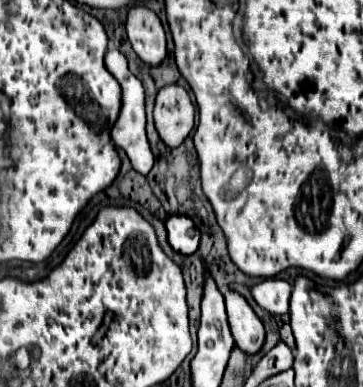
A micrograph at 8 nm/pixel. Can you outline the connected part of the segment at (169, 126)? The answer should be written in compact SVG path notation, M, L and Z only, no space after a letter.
M164 86L156 96L154 122L168 148L180 146L194 126L194 106L182 86Z

